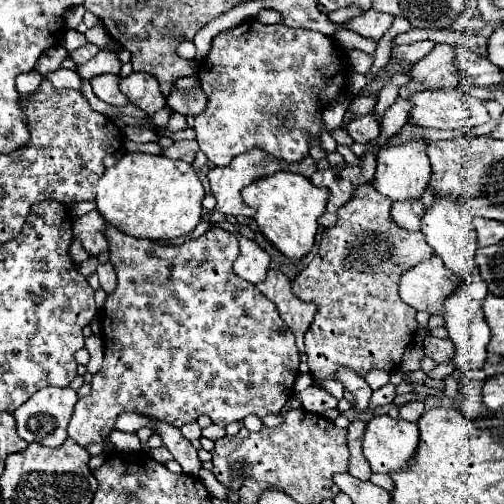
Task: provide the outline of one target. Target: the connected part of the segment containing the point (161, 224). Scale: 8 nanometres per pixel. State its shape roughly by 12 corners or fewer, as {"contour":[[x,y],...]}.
{"contour":[[127,153],[97,211],[153,241],[189,235],[203,185],[185,161]]}

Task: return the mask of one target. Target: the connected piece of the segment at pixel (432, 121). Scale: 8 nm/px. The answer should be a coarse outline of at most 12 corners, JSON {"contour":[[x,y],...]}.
{"contour":[[459,89],[419,91],[409,119],[419,127],[467,129],[489,121]]}

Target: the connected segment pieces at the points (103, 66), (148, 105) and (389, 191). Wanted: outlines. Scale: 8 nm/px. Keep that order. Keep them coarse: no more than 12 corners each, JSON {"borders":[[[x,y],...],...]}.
{"borders":[[[115,51],[97,53],[91,61],[77,67],[79,77],[115,73],[119,63]],[[131,73],[119,87],[147,115],[165,107],[155,77]],[[427,141],[377,153],[373,185],[391,201],[417,201],[431,177]]]}

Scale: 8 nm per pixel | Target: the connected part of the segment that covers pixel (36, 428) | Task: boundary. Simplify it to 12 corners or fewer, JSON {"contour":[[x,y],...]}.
{"contour":[[45,387],[13,415],[27,443],[59,447],[77,403],[71,387]]}

